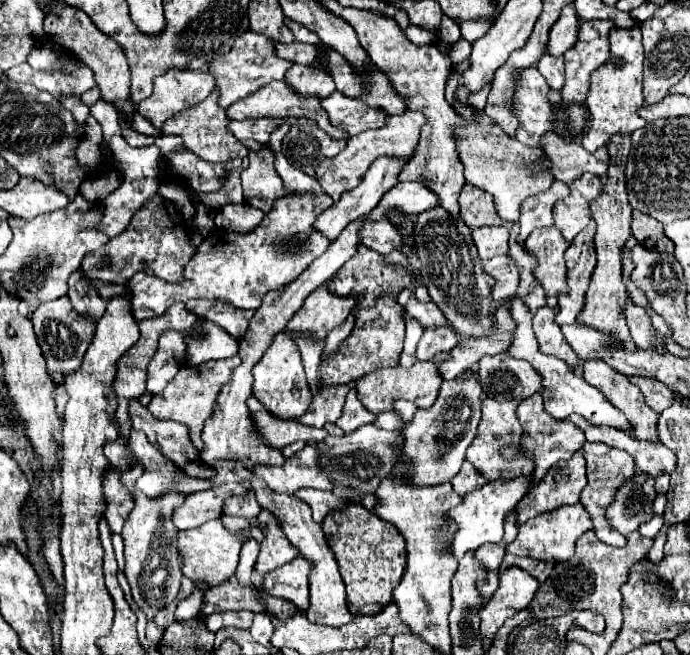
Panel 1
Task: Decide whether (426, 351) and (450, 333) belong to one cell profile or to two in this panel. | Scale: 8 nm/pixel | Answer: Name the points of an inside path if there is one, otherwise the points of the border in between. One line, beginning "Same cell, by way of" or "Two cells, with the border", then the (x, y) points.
Same cell, by way of (442, 345)

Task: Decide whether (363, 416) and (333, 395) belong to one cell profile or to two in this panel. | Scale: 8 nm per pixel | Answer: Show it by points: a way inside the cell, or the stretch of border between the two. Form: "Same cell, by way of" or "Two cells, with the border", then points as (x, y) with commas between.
Two cells, with the border (335, 423), (341, 416), (348, 392), (350, 392), (350, 390), (354, 386)

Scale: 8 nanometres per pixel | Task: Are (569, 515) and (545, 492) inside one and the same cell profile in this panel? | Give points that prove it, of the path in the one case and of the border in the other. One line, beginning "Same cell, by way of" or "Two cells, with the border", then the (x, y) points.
Two cells, with the border (518, 528), (536, 516), (559, 510), (562, 506), (571, 506), (579, 503)

